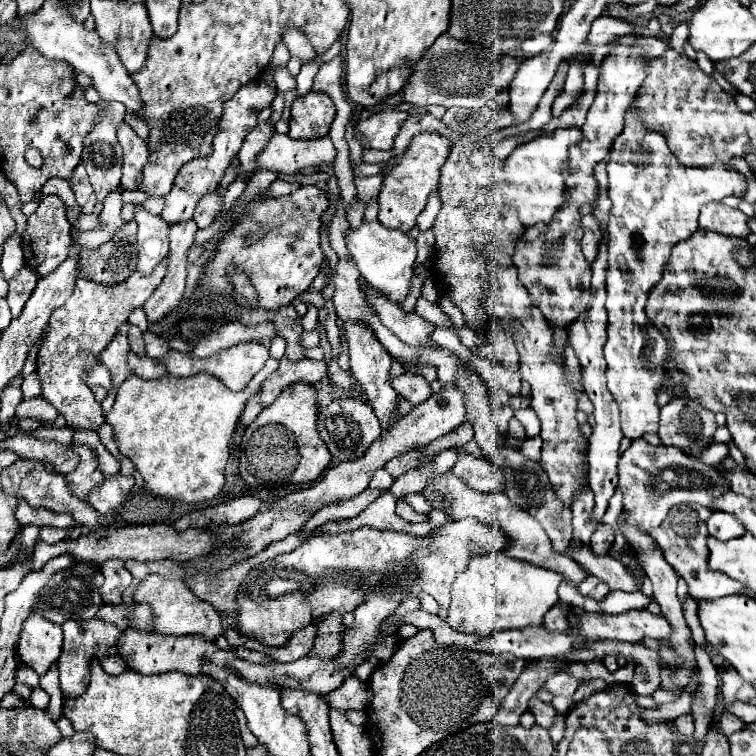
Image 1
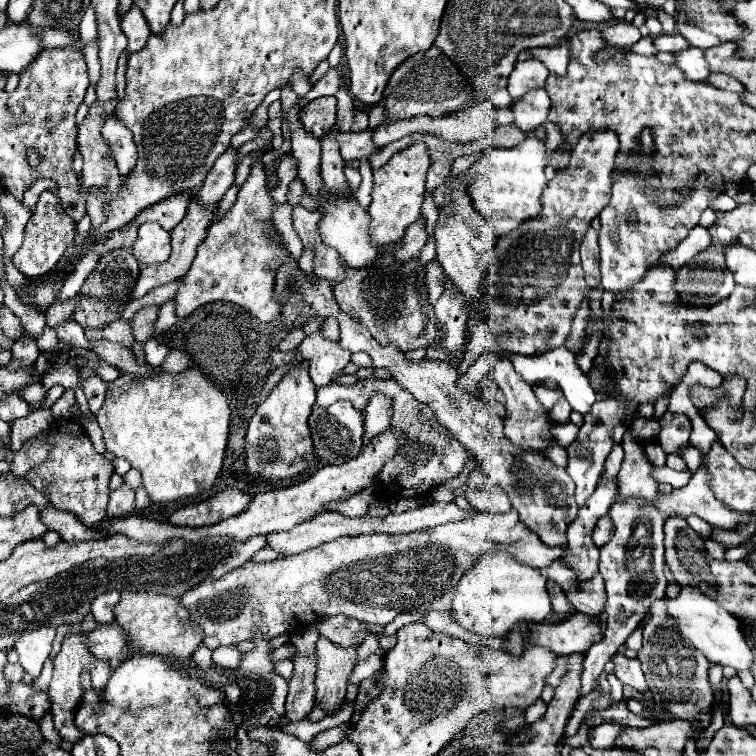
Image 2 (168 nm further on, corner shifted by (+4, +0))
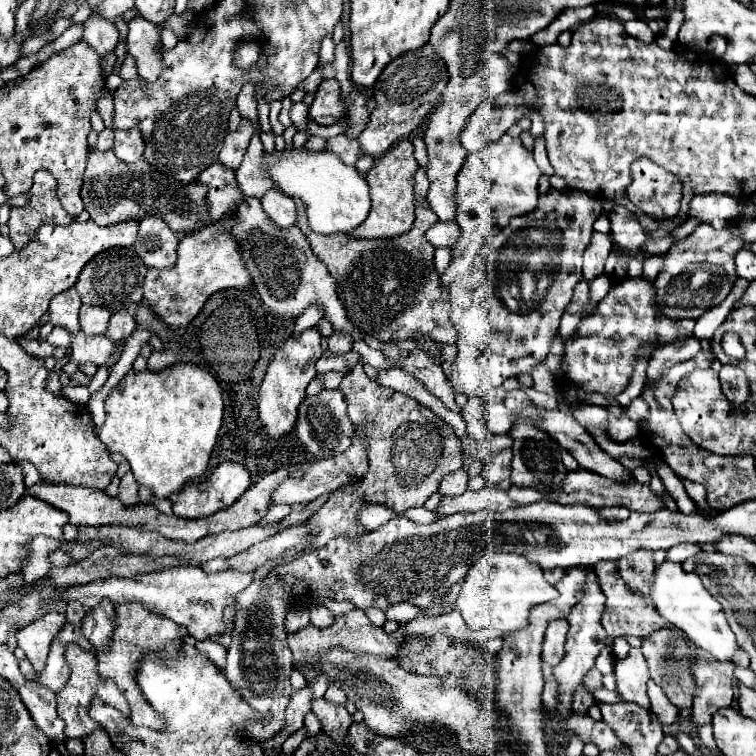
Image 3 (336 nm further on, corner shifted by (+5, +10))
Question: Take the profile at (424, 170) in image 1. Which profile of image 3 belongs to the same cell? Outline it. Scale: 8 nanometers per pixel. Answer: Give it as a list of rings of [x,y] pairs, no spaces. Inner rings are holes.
[[[400,140],[392,146],[374,168],[366,172],[366,182],[370,186],[372,208],[368,218],[350,234],[352,238],[394,238],[408,232],[414,224],[414,174],[418,170],[418,162],[414,158],[414,146],[410,140]]]

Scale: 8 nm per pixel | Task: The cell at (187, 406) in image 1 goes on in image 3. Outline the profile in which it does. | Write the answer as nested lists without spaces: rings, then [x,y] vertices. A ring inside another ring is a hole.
[[[176,362],[160,372],[130,370],[118,382],[118,386],[112,388],[104,406],[106,422],[102,426],[100,440],[106,444],[110,452],[120,452],[130,462],[136,480],[148,486],[154,492],[154,496],[170,498],[182,488],[182,484],[202,476],[208,470],[210,454],[214,450],[216,436],[224,416],[220,386],[208,370],[190,362]]]

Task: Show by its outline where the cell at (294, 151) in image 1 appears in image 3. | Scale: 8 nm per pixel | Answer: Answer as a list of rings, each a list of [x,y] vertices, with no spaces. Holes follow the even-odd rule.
[[[430,44],[414,52],[406,52],[398,56],[394,62],[390,62],[374,84],[376,108],[372,110],[366,128],[358,136],[362,152],[372,158],[380,158],[400,138],[408,136],[414,128],[418,128],[420,122],[438,106],[446,84],[448,84],[446,64]]]

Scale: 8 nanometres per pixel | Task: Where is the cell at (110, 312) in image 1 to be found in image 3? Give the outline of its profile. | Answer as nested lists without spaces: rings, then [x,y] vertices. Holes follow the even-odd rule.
[[[214,162],[210,168],[206,168],[196,182],[208,186],[208,194],[206,194],[208,210],[206,210],[206,218],[202,218],[202,226],[222,218],[224,212],[228,212],[232,206],[238,206],[242,202],[242,192],[236,184],[234,170],[224,168],[220,162]]]

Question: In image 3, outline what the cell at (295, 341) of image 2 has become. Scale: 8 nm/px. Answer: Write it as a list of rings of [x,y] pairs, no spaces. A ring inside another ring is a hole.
[[[310,306],[310,308],[302,314],[302,318],[298,318],[298,322],[296,322],[296,326],[294,326],[294,332],[296,332],[296,334],[302,334],[302,332],[314,328],[323,317],[324,310],[321,306]]]

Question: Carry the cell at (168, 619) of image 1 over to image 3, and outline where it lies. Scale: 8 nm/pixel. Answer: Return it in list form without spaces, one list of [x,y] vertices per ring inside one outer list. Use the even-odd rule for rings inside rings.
[[[134,602],[116,604],[116,610],[118,610],[118,618],[114,620],[116,628],[114,628],[114,638],[110,640],[110,650],[102,650],[102,654],[96,654],[98,672],[104,680],[112,680],[118,686],[118,690],[126,696],[128,706],[130,706],[132,724],[146,726],[152,730],[164,730],[164,720],[160,718],[160,714],[156,714],[152,710],[152,706],[144,700],[142,692],[136,686],[136,680],[134,680],[136,666],[138,666],[138,660],[150,650],[162,650],[168,656],[174,656],[180,650],[182,640],[188,636],[186,628],[182,628],[174,620],[160,616],[154,610],[146,610]]]

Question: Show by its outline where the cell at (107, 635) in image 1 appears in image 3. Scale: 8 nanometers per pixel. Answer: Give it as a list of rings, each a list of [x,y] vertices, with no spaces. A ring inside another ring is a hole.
[[[68,644],[64,656],[66,656],[66,662],[68,662],[68,666],[70,666],[70,678],[68,678],[68,682],[64,684],[64,688],[56,694],[56,702],[58,702],[58,716],[66,722],[66,736],[68,736],[68,738],[86,738],[86,736],[90,736],[96,728],[100,728],[98,722],[94,722],[94,720],[88,716],[88,712],[86,712],[86,708],[88,708],[88,704],[90,704],[90,700],[92,700],[94,694],[96,694],[102,702],[112,704],[114,708],[118,708],[124,716],[130,716],[126,698],[118,692],[118,688],[116,688],[112,682],[100,678],[98,668],[96,668],[96,656],[94,656],[94,652],[82,650],[82,648],[78,648],[76,644]]]

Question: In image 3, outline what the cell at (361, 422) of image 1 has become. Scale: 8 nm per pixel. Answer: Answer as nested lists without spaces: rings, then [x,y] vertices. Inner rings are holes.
[[[322,390],[316,396],[304,398],[298,410],[298,422],[296,422],[296,434],[302,446],[306,446],[316,458],[330,458],[334,454],[342,454],[354,436],[354,426],[348,420],[346,412],[348,400],[340,390]]]

